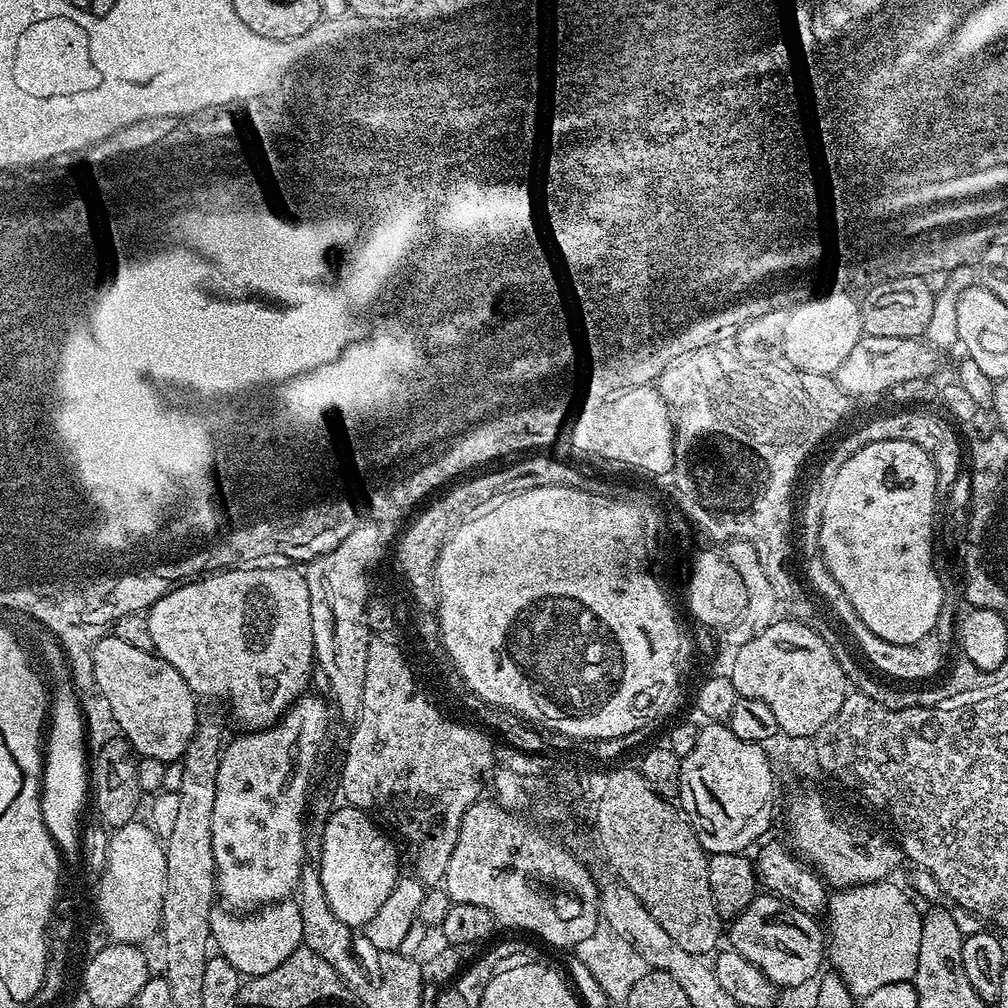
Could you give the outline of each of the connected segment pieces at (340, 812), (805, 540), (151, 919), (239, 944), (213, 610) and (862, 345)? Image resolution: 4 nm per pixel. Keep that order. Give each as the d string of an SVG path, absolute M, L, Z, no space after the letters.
M343 807L330 813L326 822L322 842L322 887L336 918L348 930L360 930L374 918L400 880L400 856L392 845L393 837L369 813L360 808Z
M810 516L810 524L800 524L800 534L802 534L800 558L810 558L810 560L808 560L808 568L803 572L803 575L809 587L811 588L812 586L813 589L811 588L811 591L818 598L820 596L830 606L835 614L833 614L833 617L836 620L838 618L844 624L845 627L843 626L843 629L849 634L852 640L854 638L865 658L878 671L884 674L882 675L883 677L906 684L929 681L926 679L936 675L941 670L943 664L947 663L949 659L947 655L948 612L942 612L942 614L940 614L938 630L936 630L932 636L924 638L920 644L908 646L908 648L902 648L902 646L897 645L888 646L888 643L881 640L879 635L875 635L874 632L862 622L861 618L858 617L858 612L855 610L854 604L850 602L850 598L846 597L842 586L838 585L838 580L834 578L830 570L824 569L824 566L822 566L822 562L820 562L820 558L818 558L818 550L816 550L816 524L814 524L812 520L816 520L816 516Z
M139 819L115 829L109 837L112 845L107 875L103 875L101 908L108 926L124 940L139 940L149 932L160 932L162 894L166 894L166 854L161 837Z
M292 898L280 900L276 904L266 904L264 907L247 914L233 914L228 910L213 911L210 926L212 927L212 940L214 941L215 951L224 956L226 962L230 962L230 966L238 969L241 977L244 978L266 974L269 970L282 966L282 962L286 962L286 958L290 958L290 954L294 954L294 950L303 945L300 905Z
M232 566L225 571L209 574L201 579L195 580L193 584L187 584L168 592L154 606L148 609L146 615L150 626L150 633L153 639L155 655L160 659L170 662L178 674L190 686L190 690L200 698L213 696L216 700L229 700L232 703L232 712L236 720L248 730L259 730L270 728L281 716L287 713L288 709L305 695L308 679L314 672L314 661L316 651L314 650L314 634L310 626L310 590L306 586L304 572L299 567L290 568L260 568L262 566Z
M861 335L833 376L839 388L849 397L876 396L895 384L904 386L914 379L930 378L936 368L933 355L935 353L930 351L929 345L917 337L908 339Z

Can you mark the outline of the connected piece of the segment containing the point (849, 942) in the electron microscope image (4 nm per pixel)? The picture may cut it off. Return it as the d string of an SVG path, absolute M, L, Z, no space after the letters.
M893 882L858 884L854 888L841 888L828 897L826 919L826 956L831 967L840 973L853 997L874 994L878 986L894 982L911 981L916 972L916 942L922 938L921 909L908 908L908 896Z

